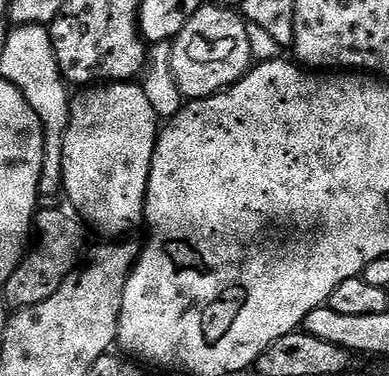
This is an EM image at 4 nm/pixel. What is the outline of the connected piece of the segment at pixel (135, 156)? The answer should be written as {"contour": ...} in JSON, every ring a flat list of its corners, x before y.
{"contour":[[130,81,92,85,76,94,71,98,69,125,63,138,63,192,72,203,72,209,87,226,92,225,105,238,116,239,125,236,122,234,143,220,160,119,150,105,143,86]]}

